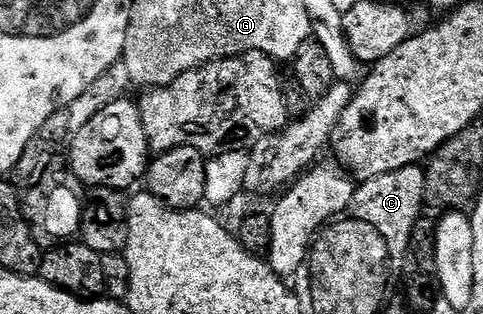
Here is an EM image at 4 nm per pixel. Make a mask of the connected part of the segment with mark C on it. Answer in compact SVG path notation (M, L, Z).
M420 164L408 165L394 173L382 177L371 177L365 185L354 194L351 212L348 214L351 223L371 223L373 227L381 227L387 239L393 243L395 253L403 249L411 249L413 228L421 215L421 207L425 199L425 170Z

